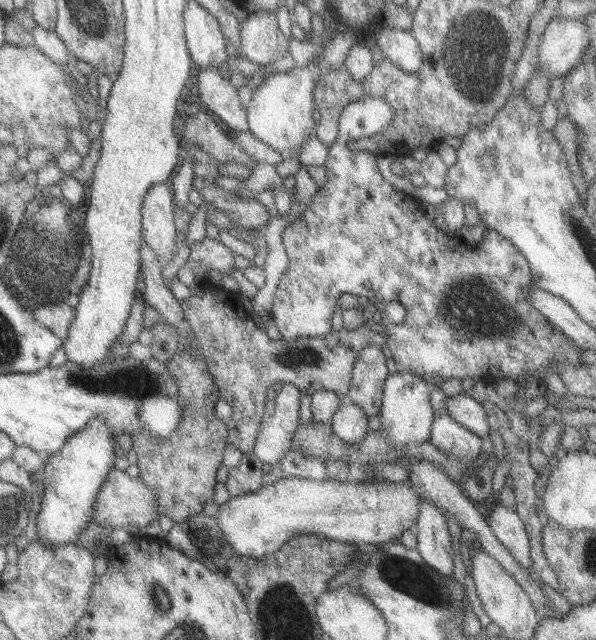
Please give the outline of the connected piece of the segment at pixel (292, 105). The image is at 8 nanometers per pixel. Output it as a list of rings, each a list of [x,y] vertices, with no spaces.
[[[315,54],[308,66],[295,67],[288,72],[272,72],[259,84],[247,106],[247,131],[251,132],[270,148],[279,152],[282,157],[297,156],[302,143],[313,136],[314,120],[313,90],[318,80],[318,58]]]

